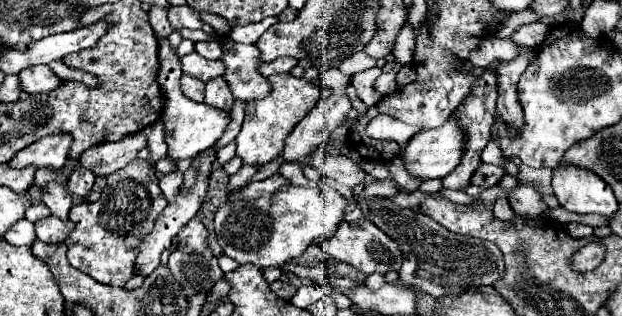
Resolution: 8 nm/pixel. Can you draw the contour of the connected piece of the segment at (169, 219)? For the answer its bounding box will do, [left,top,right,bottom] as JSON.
[135,153,215,275]

